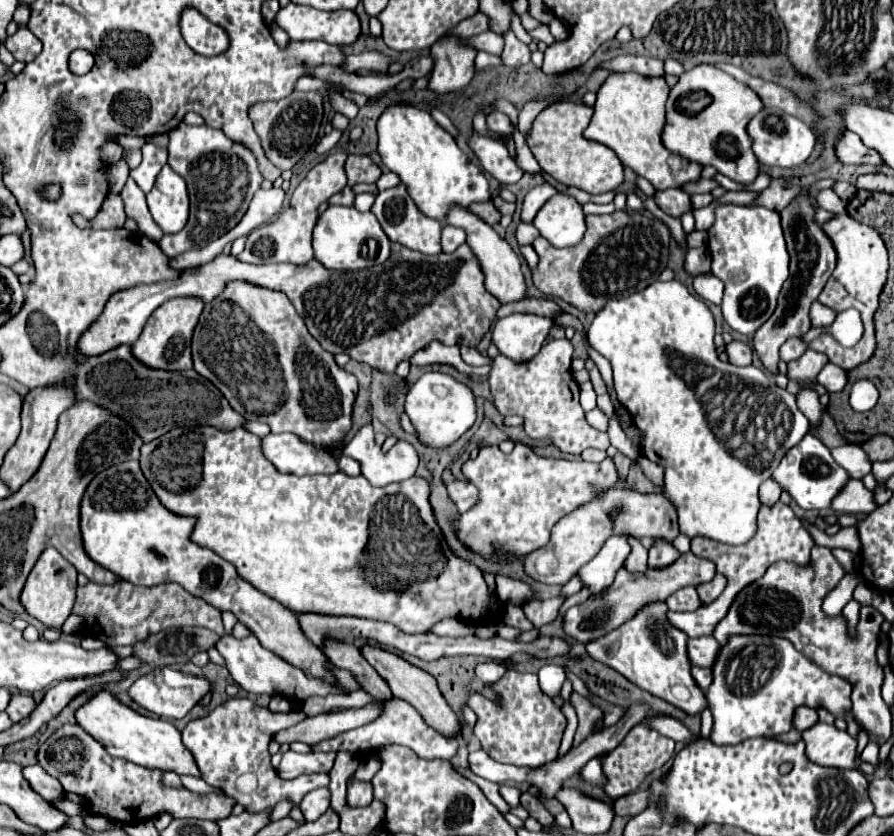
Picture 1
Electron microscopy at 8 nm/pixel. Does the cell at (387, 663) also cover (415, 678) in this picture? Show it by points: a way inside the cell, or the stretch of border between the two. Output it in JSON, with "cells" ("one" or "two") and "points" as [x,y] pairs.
{"cells":"one","points":[[401,676]]}

